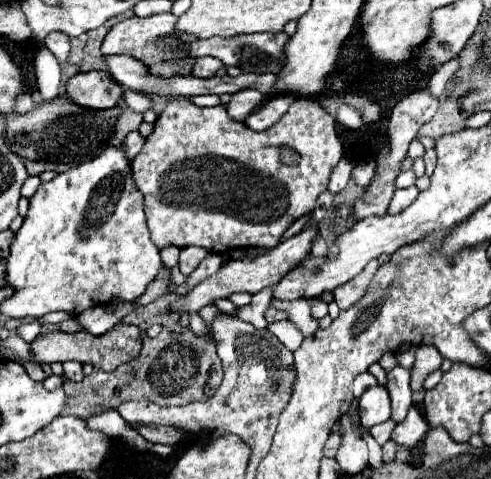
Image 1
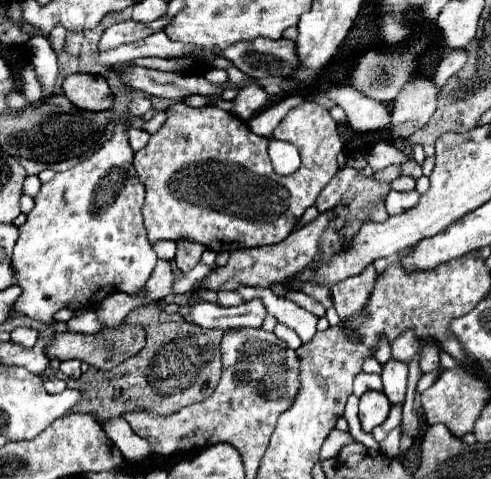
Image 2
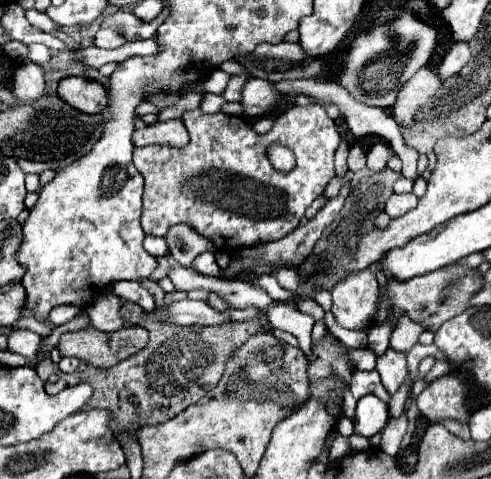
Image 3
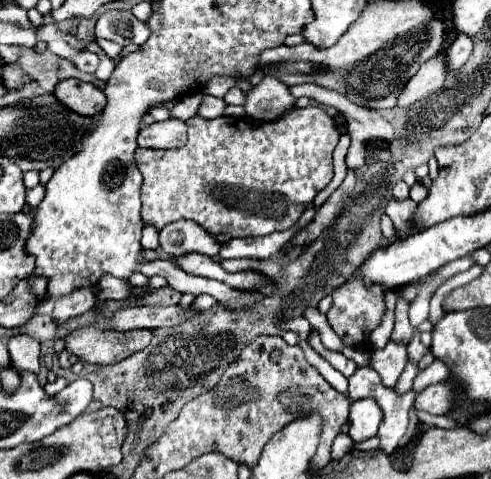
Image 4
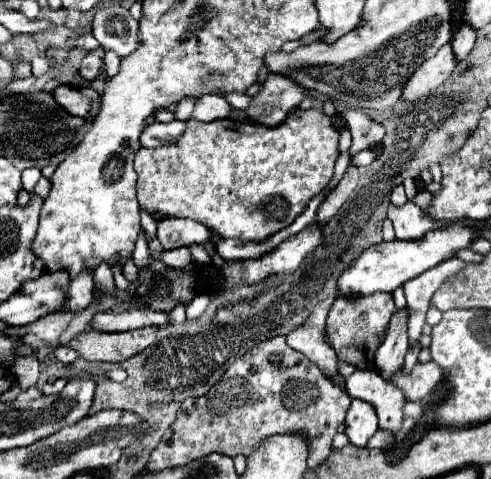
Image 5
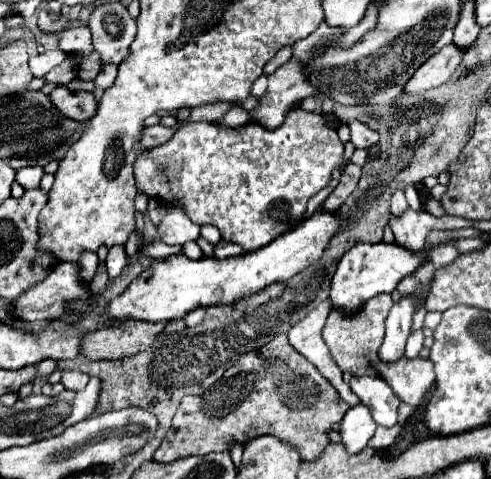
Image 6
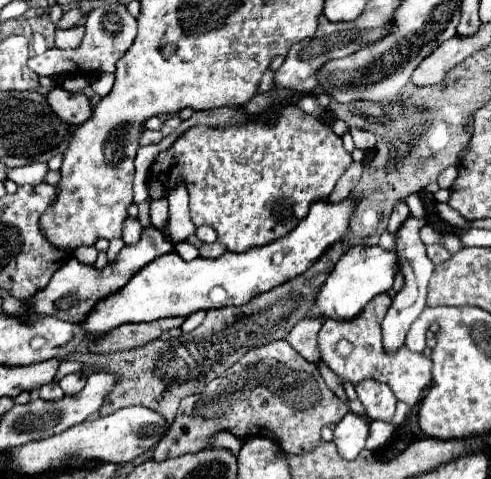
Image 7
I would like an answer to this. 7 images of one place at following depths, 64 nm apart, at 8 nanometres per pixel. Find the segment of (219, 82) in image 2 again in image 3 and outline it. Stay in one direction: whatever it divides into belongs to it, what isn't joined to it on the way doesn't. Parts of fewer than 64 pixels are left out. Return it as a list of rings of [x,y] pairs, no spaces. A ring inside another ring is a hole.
[[[220,68],[214,69],[204,80],[205,92],[221,95],[228,84],[229,75]]]

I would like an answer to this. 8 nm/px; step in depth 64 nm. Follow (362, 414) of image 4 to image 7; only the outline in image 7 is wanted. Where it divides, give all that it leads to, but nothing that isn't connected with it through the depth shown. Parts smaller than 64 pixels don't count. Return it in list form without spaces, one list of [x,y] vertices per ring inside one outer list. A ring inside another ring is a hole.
[[[348,412],[336,426],[334,430],[334,444],[336,450],[342,458],[352,460],[356,454],[360,454],[360,450],[364,448],[366,436],[368,436],[368,422],[360,416],[356,416],[354,412]]]

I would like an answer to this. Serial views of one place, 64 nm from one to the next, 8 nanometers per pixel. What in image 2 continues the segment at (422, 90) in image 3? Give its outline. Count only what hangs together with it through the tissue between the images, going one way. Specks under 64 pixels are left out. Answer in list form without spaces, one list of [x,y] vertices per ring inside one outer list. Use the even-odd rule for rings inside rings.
[[[416,76],[408,84],[404,84],[392,108],[394,134],[408,138],[422,124],[426,124],[436,108],[436,94],[436,82],[426,76]]]

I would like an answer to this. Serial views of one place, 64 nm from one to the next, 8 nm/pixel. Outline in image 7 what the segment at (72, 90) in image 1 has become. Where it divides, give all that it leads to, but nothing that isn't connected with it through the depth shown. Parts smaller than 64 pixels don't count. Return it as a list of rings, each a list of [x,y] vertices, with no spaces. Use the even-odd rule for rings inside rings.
[[[54,88],[46,96],[52,112],[68,126],[80,126],[88,120],[90,100],[84,94],[70,94],[64,88]]]

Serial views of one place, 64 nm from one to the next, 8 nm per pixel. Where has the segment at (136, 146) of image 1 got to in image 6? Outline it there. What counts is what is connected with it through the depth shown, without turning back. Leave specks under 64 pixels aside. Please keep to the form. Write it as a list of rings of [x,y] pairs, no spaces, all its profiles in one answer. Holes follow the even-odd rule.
[[[162,124],[144,128],[144,134],[142,134],[140,144],[142,144],[142,148],[156,148],[156,146],[168,142],[174,132],[176,132],[176,128],[164,128]]]

